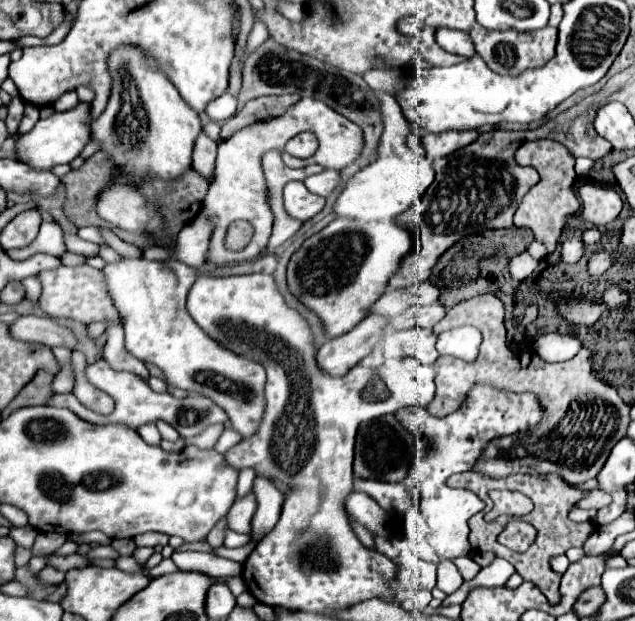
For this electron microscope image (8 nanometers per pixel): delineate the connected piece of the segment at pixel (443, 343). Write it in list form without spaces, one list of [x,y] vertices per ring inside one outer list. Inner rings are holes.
[[[473,326],[447,330],[437,336],[436,342],[436,349],[441,354],[453,356],[465,362],[477,360],[479,346],[481,346],[481,332]]]

